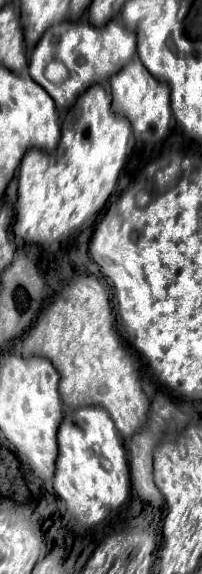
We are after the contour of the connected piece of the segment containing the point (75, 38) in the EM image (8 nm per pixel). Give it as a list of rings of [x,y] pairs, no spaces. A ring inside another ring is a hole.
[[[114,19],[104,29],[88,27],[88,21],[58,23],[56,27],[50,27],[32,49],[30,77],[48,91],[58,109],[68,109],[78,95],[96,83],[108,81],[116,71],[128,65],[134,55],[136,35],[132,35],[120,19]]]

